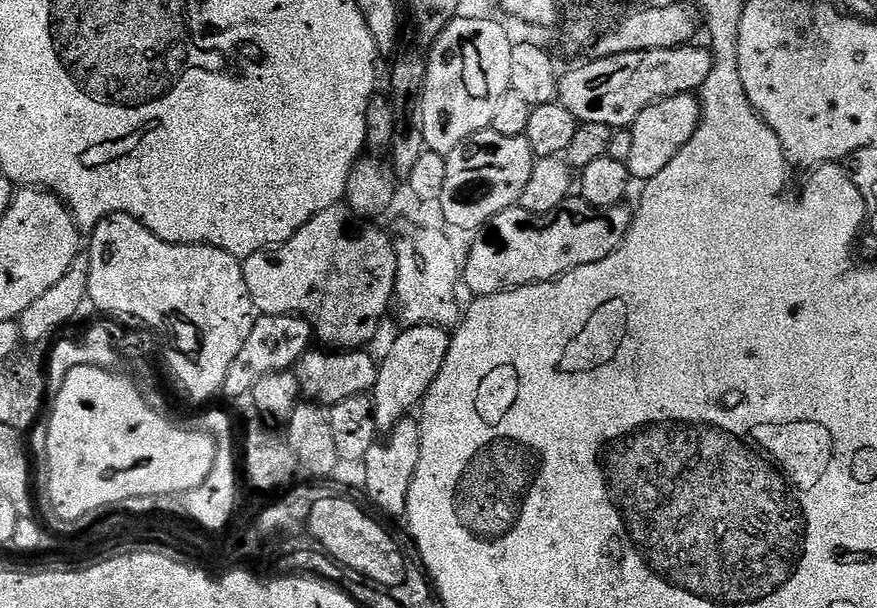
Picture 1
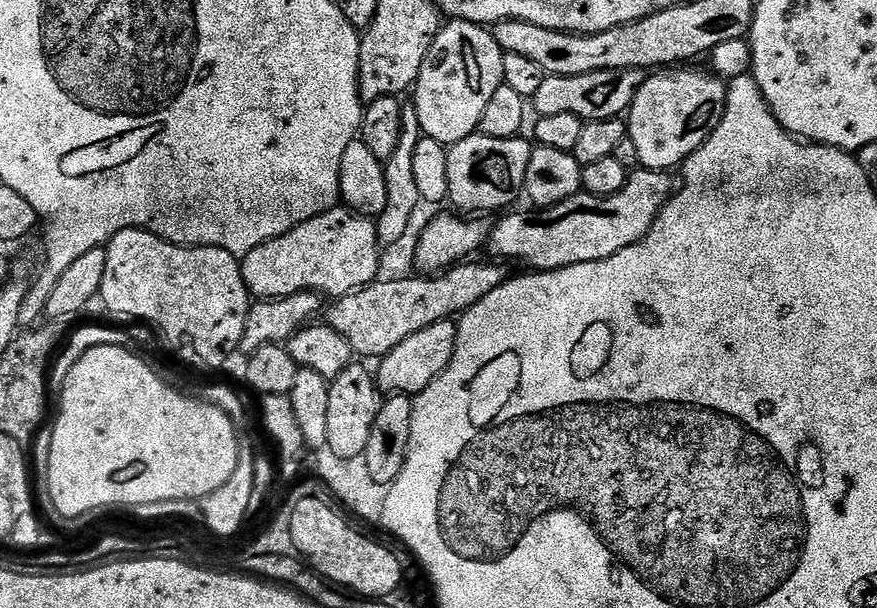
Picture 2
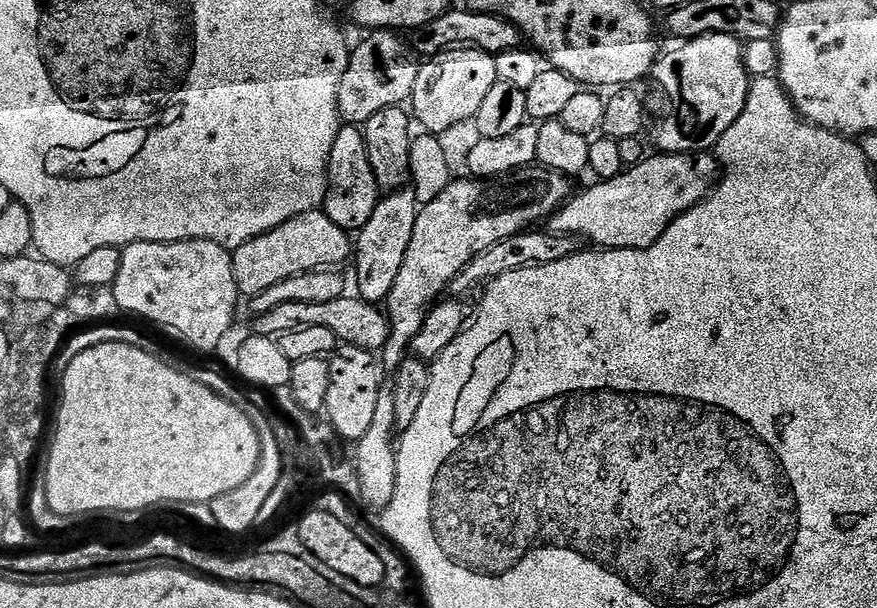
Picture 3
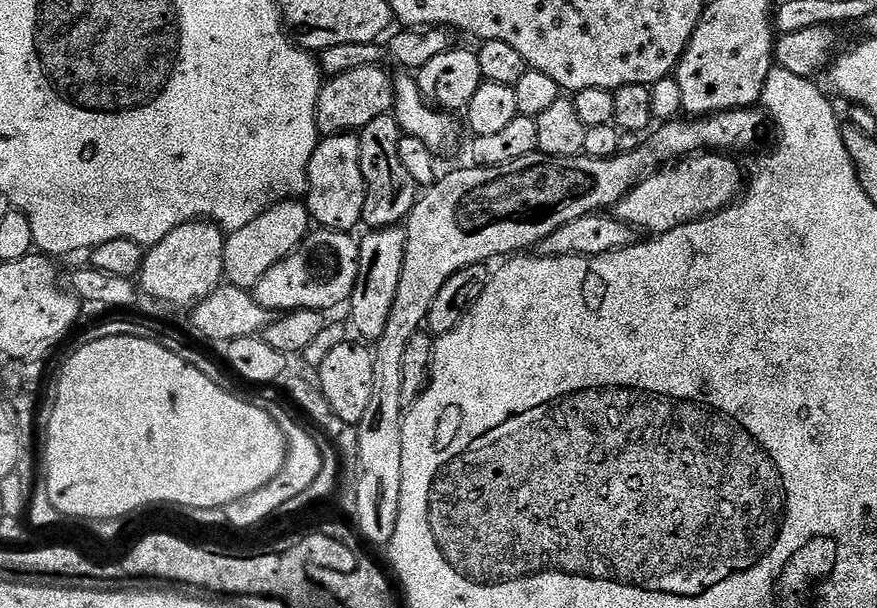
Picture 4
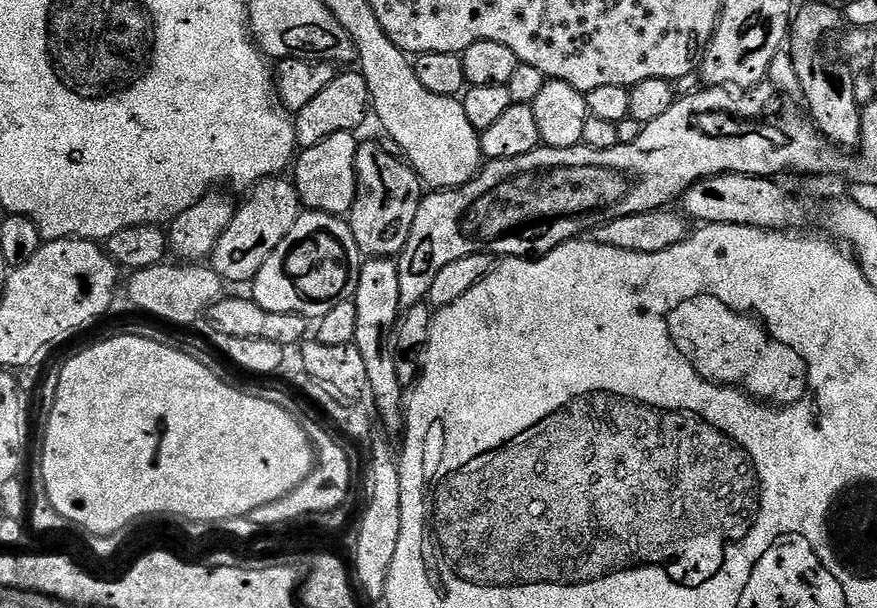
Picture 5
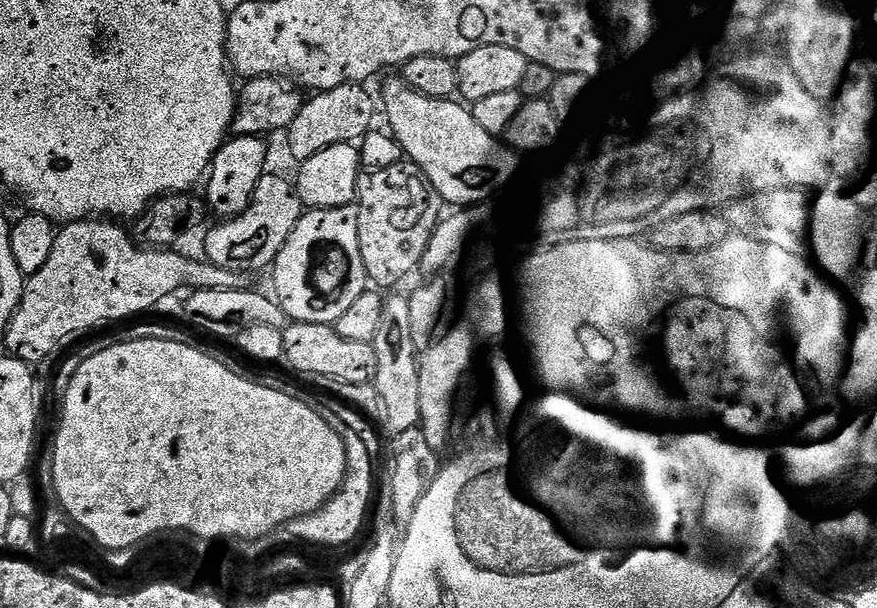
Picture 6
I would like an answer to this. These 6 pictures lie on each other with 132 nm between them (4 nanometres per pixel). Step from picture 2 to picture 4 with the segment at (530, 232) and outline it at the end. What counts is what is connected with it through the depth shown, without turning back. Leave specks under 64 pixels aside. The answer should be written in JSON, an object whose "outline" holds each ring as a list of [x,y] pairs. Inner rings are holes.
{"outline":[[[709,150],[703,154],[693,154],[681,159],[679,163],[672,162],[667,166],[661,166],[652,175],[640,180],[616,203],[614,214],[634,229],[645,228],[648,234],[663,234],[683,224],[692,224],[696,220],[705,220],[708,216],[714,216],[724,208],[735,204],[746,188],[745,173],[743,176],[739,166],[732,160],[735,159],[731,155]]]}

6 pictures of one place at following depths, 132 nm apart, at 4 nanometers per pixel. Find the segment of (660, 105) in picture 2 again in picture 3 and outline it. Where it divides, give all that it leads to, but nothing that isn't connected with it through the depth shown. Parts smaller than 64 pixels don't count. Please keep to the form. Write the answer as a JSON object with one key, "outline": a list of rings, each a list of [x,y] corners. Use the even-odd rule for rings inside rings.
{"outline":[[[706,34],[695,36],[692,40],[683,41],[673,52],[665,51],[657,60],[654,69],[654,80],[660,83],[662,91],[668,95],[668,104],[672,109],[668,117],[660,124],[656,132],[656,144],[661,153],[670,152],[708,152],[715,149],[717,142],[738,122],[746,110],[750,77],[744,65],[744,44],[730,34]]]}

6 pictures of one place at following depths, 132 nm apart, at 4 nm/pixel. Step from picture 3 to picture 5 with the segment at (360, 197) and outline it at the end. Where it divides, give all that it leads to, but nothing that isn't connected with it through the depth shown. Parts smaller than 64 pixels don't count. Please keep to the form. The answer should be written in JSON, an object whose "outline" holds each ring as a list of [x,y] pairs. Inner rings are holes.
{"outline":[[[351,132],[330,134],[318,146],[303,149],[294,161],[294,183],[305,209],[325,212],[331,216],[347,217],[356,197],[356,149],[357,137]]]}

